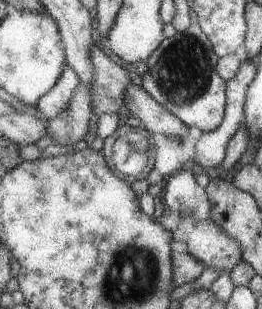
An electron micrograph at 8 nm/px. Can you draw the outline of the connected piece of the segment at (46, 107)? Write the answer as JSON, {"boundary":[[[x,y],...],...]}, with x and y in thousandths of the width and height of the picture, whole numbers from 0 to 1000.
{"boundary":[[[244,204],[244,236],[237,236],[229,262],[145,327],[141,356],[160,362],[156,372],[176,392],[221,379],[237,359],[252,359],[290,282],[302,282],[305,272],[309,262],[290,230]]]}

